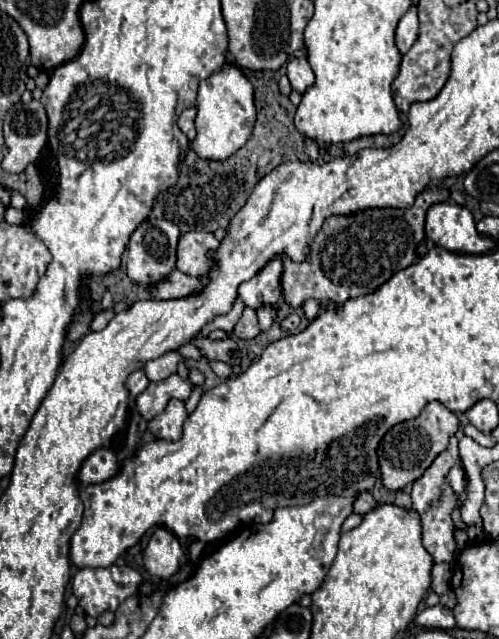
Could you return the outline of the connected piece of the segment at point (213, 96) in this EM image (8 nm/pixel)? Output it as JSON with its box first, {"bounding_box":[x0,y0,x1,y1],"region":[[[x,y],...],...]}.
{"bounding_box":[191,63,255,159],"region":[[[225,63],[219,71],[211,73],[199,83],[197,95],[197,137],[191,147],[199,157],[205,159],[225,159],[233,155],[249,139],[255,125],[255,91],[245,73],[233,65]]]}

